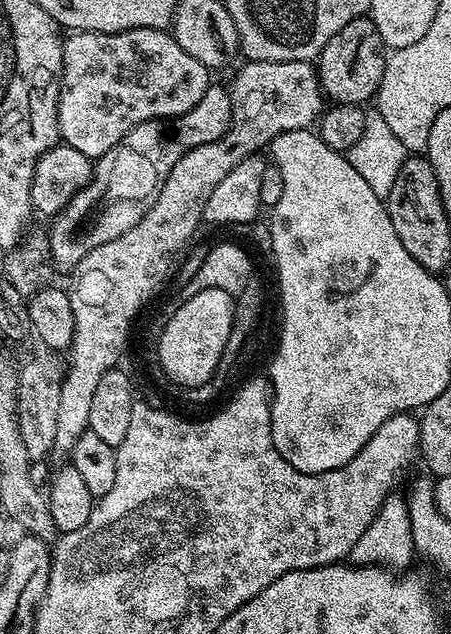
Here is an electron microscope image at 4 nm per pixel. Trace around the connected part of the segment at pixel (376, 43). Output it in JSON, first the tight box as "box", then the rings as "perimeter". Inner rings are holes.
{"box":[319,17,387,106],"perimeter":[[[370,17],[349,20],[349,24],[345,24],[345,28],[341,28],[341,32],[337,32],[337,36],[333,36],[333,40],[329,40],[329,44],[325,44],[319,53],[319,87],[332,103],[341,106],[367,104],[370,98],[372,101],[378,95],[387,59],[381,32],[377,32]]]}

